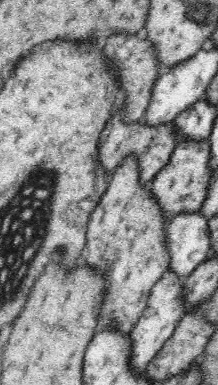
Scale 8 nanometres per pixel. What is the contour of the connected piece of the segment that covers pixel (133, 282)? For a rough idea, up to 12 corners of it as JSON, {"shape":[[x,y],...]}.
{"shape":[[136,152],[90,216],[110,268],[98,318],[132,332],[170,268],[168,216]]}

